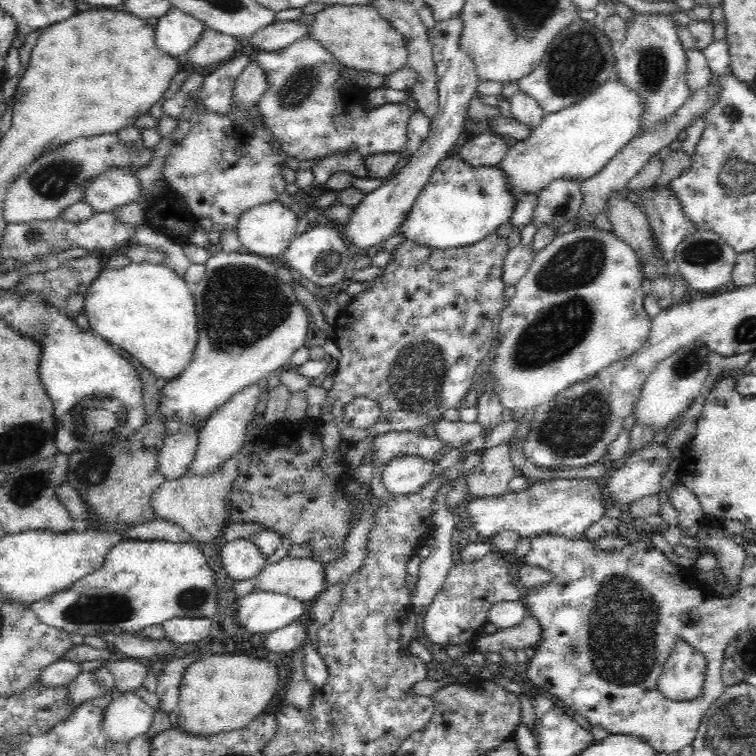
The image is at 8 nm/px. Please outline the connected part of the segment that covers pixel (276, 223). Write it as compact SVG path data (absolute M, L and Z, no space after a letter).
M267 202L242 214L236 231L248 253L271 259L288 246L297 220L294 211L284 204Z

